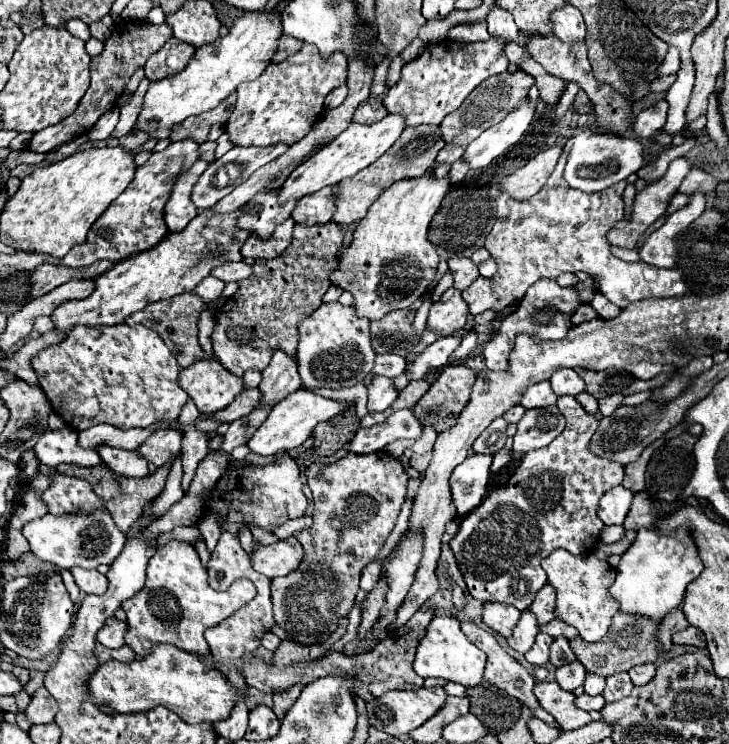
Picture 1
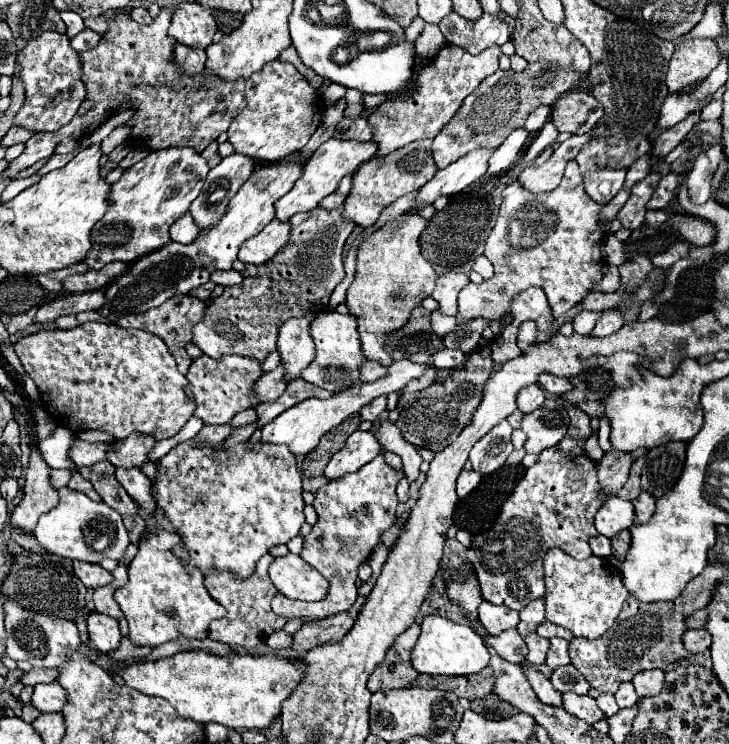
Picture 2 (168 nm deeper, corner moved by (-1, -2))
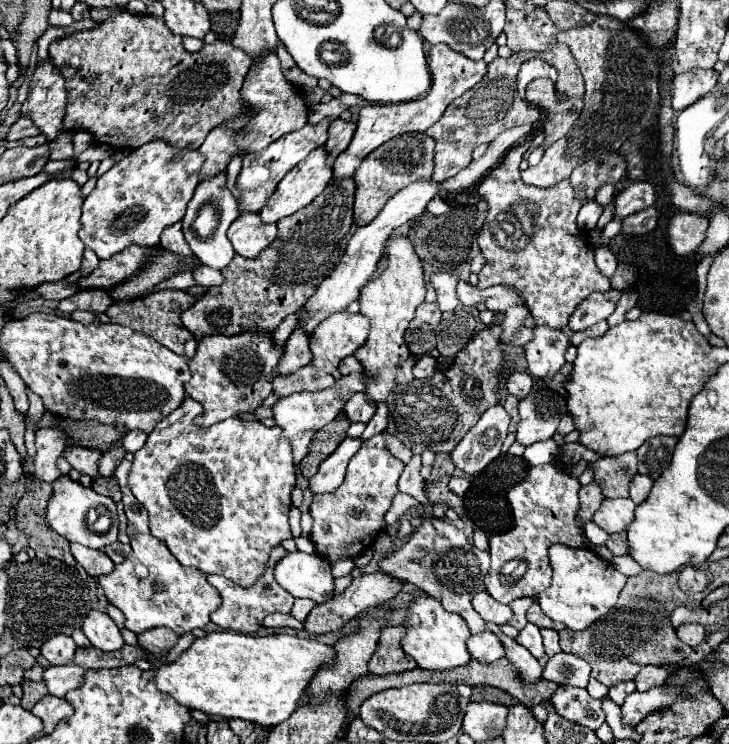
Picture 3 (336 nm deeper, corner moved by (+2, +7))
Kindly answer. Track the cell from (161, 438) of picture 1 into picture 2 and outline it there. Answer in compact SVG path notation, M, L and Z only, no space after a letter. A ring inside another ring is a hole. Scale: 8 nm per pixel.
M129 435L125 439L113 441L107 451L107 461L115 467L141 467L147 463L147 453L153 449L155 441L147 439L147 435Z

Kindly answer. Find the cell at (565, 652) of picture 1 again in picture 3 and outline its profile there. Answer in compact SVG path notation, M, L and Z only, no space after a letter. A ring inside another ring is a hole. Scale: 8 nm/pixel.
M542 630L542 638L544 638L546 656L554 656L554 654L562 652L560 642L558 642L558 632L556 632L556 630Z

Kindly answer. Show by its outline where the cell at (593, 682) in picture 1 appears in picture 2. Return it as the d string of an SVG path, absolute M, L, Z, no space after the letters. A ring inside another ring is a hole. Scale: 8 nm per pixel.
M601 693L601 695L597 697L597 703L599 703L599 709L605 713L605 717L611 717L611 715L615 715L615 713L619 711L613 695L603 695L603 693Z

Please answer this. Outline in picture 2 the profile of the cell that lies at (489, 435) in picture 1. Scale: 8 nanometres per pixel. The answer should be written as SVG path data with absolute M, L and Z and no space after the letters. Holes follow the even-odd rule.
M501 421L473 445L473 449L469 453L473 471L477 471L481 475L489 475L505 463L505 459L513 451L511 431L513 431L513 427L507 421Z

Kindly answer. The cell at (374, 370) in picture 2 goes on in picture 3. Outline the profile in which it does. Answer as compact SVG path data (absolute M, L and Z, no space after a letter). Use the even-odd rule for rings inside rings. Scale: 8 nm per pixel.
M348 356L342 360L340 368L338 368L342 374L350 374L350 372L362 372L362 364L354 358L354 356Z

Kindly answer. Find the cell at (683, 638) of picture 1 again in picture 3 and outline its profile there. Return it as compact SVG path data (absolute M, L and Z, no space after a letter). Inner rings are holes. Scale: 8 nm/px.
M684 624L684 626L680 626L676 630L676 634L678 634L678 638L684 644L688 644L688 646L694 648L694 646L698 646L706 638L706 628L700 626L700 624Z

